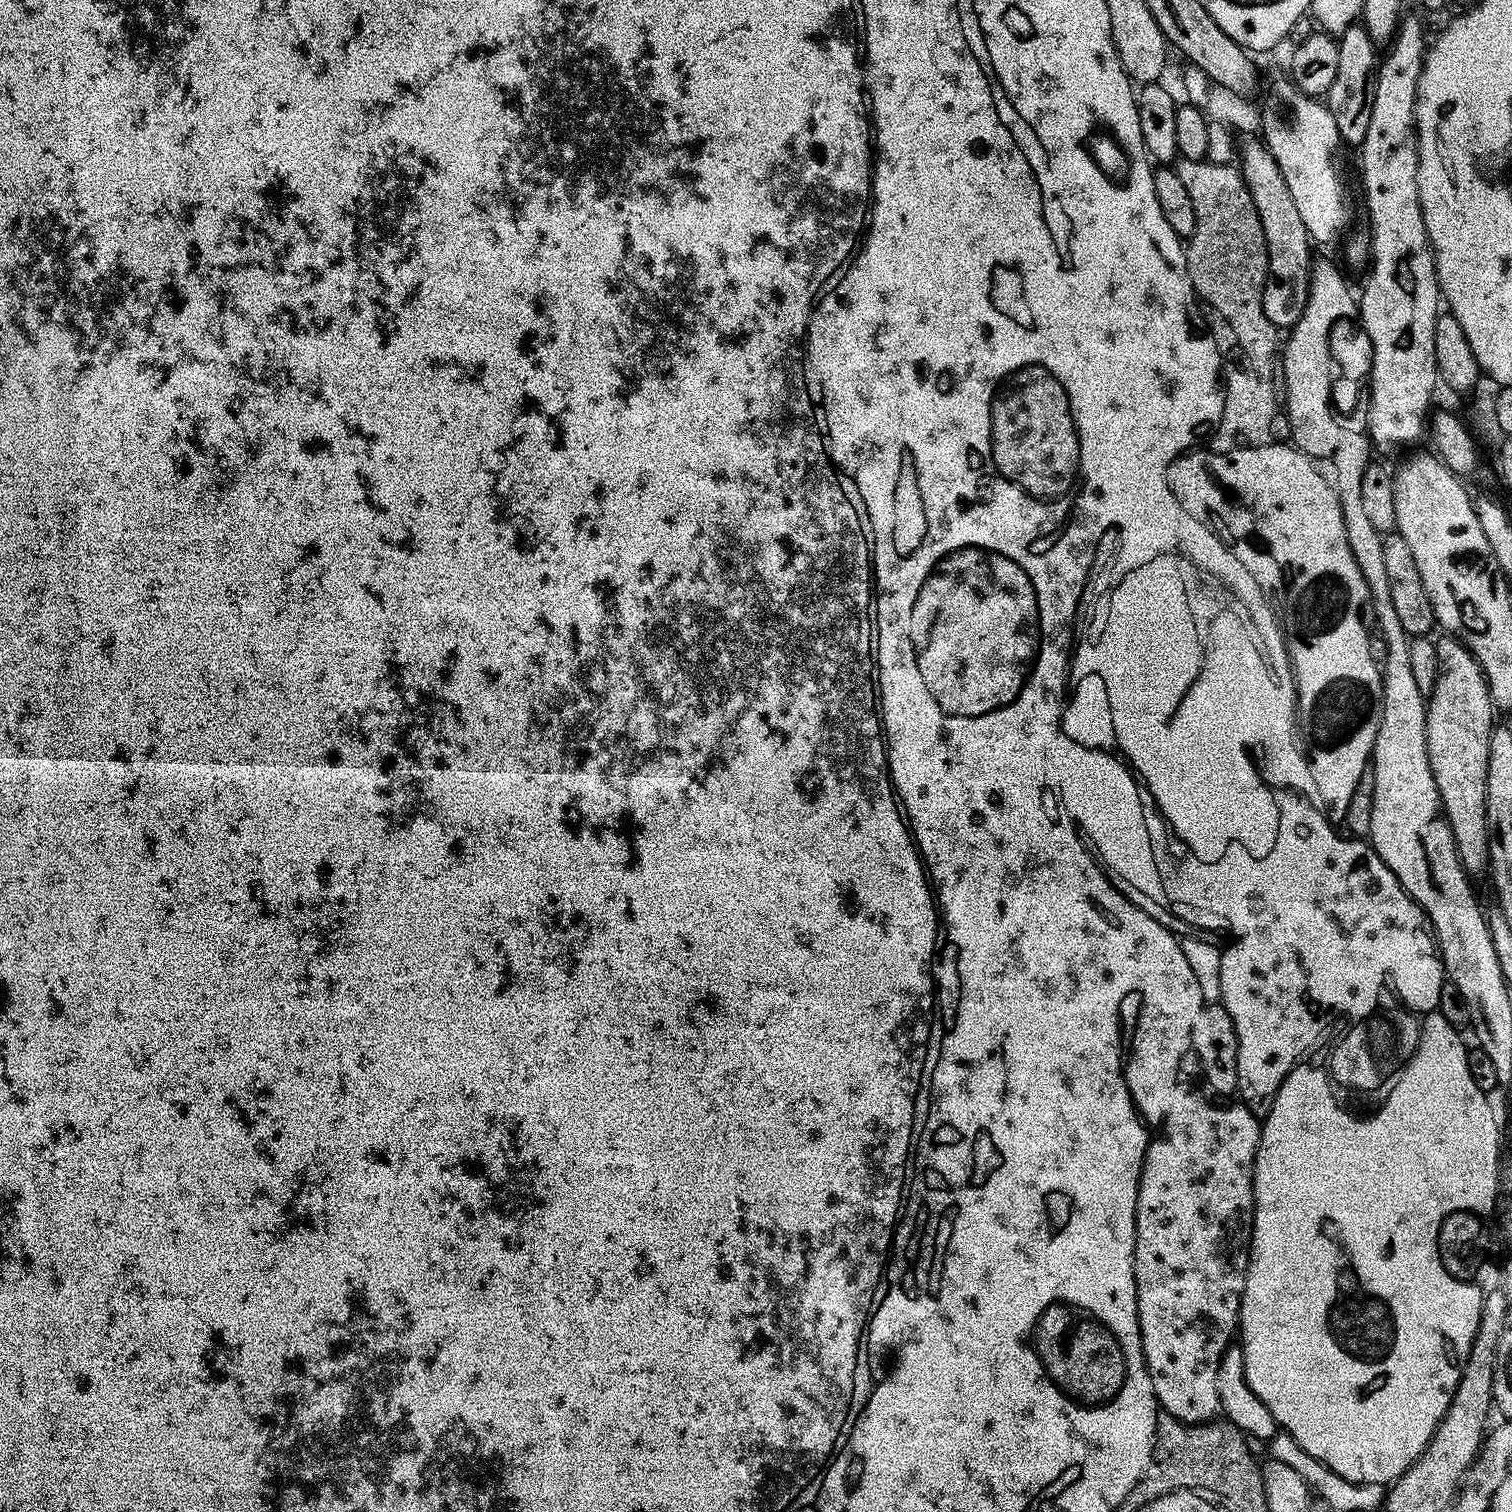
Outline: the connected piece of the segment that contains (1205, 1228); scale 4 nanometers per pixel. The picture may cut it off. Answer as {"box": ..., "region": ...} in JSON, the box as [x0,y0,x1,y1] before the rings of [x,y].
{"box":[1136,1089,1261,1424],"region":[[[1184,1089],[1168,1107],[1164,1123],[1159,1134],[1148,1148],[1148,1157],[1144,1163],[1144,1173],[1140,1183],[1140,1197],[1136,1211],[1136,1297],[1140,1315],[1140,1333],[1144,1343],[1144,1357],[1148,1363],[1148,1373],[1152,1376],[1152,1385],[1160,1407],[1167,1415],[1181,1420],[1183,1424],[1213,1423],[1221,1415],[1220,1395],[1218,1394],[1218,1374],[1228,1349],[1233,1347],[1240,1326],[1240,1307],[1246,1290],[1248,1265],[1252,1262],[1252,1227],[1256,1221],[1256,1191],[1254,1174],[1256,1173],[1256,1155],[1260,1149],[1261,1121],[1250,1109],[1215,1108],[1212,1104],[1200,1100],[1199,1096]]]}

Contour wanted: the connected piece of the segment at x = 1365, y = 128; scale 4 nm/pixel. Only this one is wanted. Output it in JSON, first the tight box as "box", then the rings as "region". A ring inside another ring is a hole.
{"box":[1326,26,1382,147],"region":[[[1357,26],[1346,30],[1346,34],[1339,37],[1340,57],[1338,58],[1338,74],[1336,75],[1334,86],[1330,86],[1326,97],[1326,103],[1330,114],[1334,114],[1334,122],[1338,122],[1338,134],[1341,135],[1345,145],[1363,147],[1366,134],[1370,130],[1370,117],[1374,115],[1374,98],[1376,97],[1376,78],[1378,69],[1382,63],[1381,57],[1376,57],[1378,45],[1372,41],[1370,34],[1363,28]]]}

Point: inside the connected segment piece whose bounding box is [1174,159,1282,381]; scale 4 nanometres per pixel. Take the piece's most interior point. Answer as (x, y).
(1227, 256)

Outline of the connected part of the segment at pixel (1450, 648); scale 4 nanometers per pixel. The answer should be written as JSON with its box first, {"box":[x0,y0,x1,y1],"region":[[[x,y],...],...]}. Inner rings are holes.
{"box":[1427,638,1494,872],"region":[[[1444,638],[1436,644],[1436,653],[1440,659],[1440,677],[1436,683],[1434,694],[1427,701],[1428,725],[1428,757],[1434,774],[1434,782],[1440,791],[1442,815],[1448,821],[1460,861],[1465,872],[1488,872],[1490,858],[1490,842],[1488,841],[1488,823],[1486,822],[1486,806],[1488,805],[1488,775],[1490,774],[1490,742],[1494,731],[1492,712],[1494,705],[1488,683],[1478,662],[1472,657],[1472,651],[1459,639]]]}

